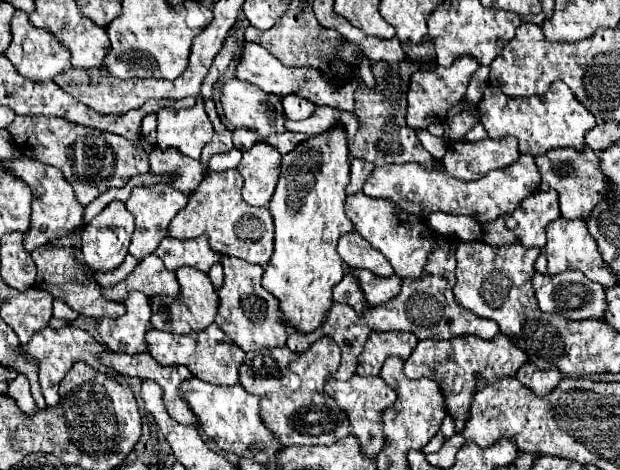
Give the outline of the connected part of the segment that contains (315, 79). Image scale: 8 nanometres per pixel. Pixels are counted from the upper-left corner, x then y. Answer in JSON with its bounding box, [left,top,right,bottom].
[236,41,356,111]

